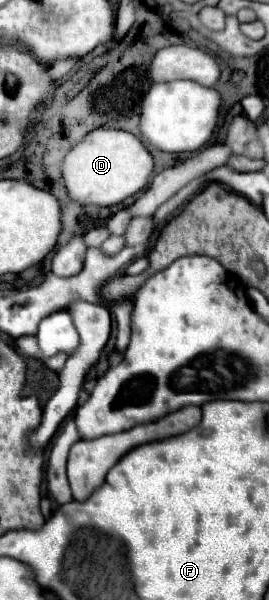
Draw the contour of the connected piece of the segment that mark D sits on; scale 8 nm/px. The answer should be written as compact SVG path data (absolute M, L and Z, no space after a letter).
M97 128L75 144L61 162L67 196L81 206L115 206L145 188L153 172L153 158L143 142L123 130Z

